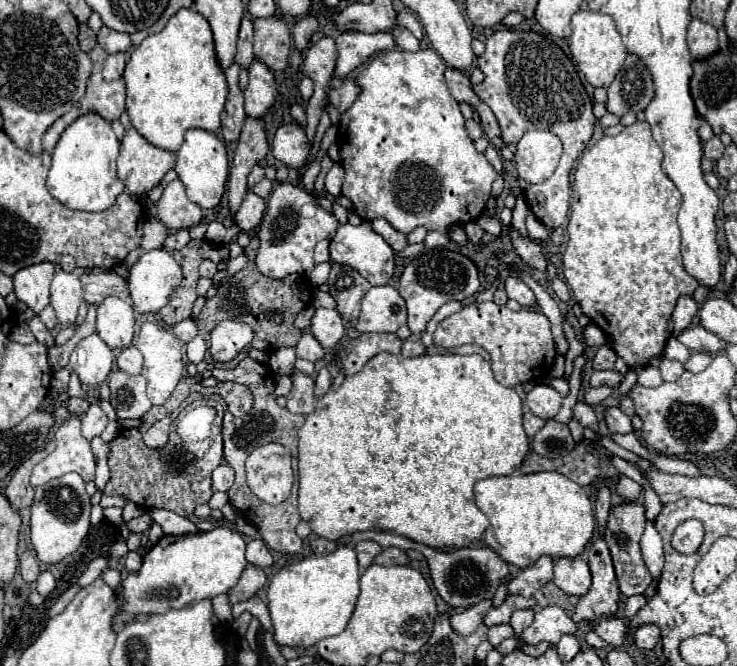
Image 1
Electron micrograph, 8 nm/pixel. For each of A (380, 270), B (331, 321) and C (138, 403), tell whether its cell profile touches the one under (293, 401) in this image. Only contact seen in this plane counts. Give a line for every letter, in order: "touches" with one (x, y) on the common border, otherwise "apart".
A: apart
B: apart
C: apart

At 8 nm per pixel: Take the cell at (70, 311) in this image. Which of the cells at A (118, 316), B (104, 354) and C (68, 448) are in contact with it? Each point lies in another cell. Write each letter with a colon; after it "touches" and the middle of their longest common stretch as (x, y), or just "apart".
A: apart
B: apart
C: apart

